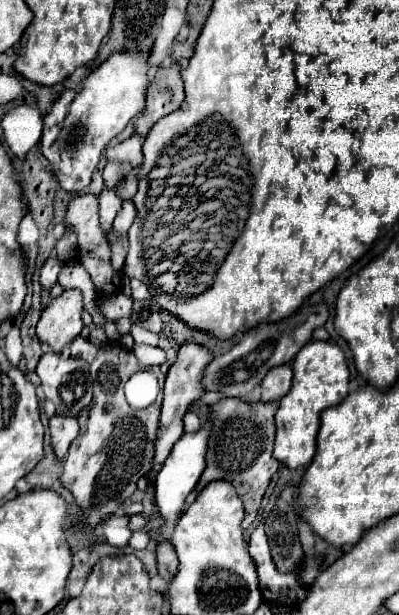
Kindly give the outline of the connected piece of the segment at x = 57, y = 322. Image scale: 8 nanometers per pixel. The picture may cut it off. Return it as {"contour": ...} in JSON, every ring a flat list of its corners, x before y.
{"contour":[[78,289,64,291,44,311,36,327,38,339,54,353,62,353,82,331,82,293]]}

